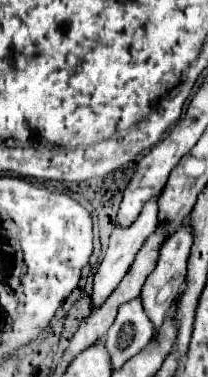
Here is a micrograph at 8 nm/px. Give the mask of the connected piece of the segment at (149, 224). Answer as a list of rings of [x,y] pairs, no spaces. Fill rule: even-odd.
[[[155,196],[153,200],[149,200],[143,208],[143,212],[137,216],[137,220],[133,220],[133,224],[129,224],[129,228],[121,228],[119,224],[113,228],[111,232],[111,238],[109,238],[109,248],[107,248],[107,254],[103,258],[103,262],[99,264],[97,268],[97,274],[95,274],[95,286],[93,286],[93,306],[101,306],[107,296],[119,286],[121,278],[127,274],[129,266],[133,264],[135,260],[135,254],[137,250],[143,246],[143,242],[147,240],[147,236],[157,228],[157,200],[159,196]]]

